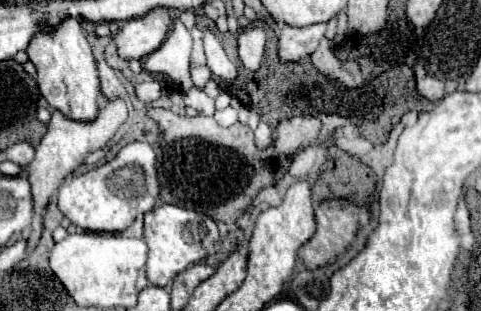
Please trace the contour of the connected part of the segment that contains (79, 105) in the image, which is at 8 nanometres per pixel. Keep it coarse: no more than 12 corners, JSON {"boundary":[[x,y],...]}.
{"boundary":[[75,18],[33,36],[37,86],[65,118],[97,118],[99,74]]}

